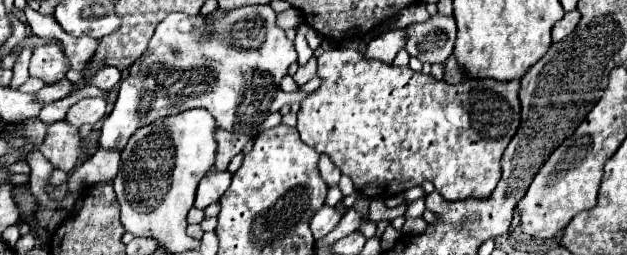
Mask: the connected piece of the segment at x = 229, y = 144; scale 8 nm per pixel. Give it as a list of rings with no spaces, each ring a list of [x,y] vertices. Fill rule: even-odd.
[[[218,130],[216,132],[216,142],[218,142],[218,154],[216,154],[216,170],[226,170],[230,160],[242,152],[242,148],[248,142],[248,134],[236,134],[228,130]]]

